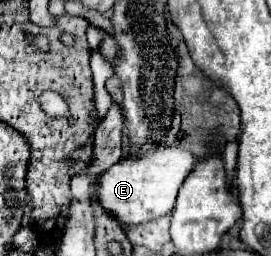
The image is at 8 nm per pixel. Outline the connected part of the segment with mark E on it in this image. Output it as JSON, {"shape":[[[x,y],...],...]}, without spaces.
{"shape":[[[156,147],[150,151],[142,151],[142,155],[124,157],[108,171],[104,171],[98,177],[98,189],[94,197],[104,207],[104,211],[112,213],[120,223],[146,223],[168,215],[174,209],[178,189],[196,163],[198,159],[194,155],[178,147]]]}

